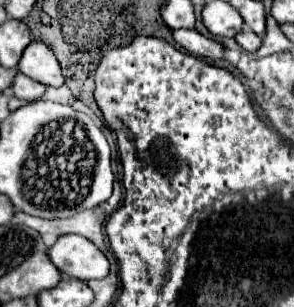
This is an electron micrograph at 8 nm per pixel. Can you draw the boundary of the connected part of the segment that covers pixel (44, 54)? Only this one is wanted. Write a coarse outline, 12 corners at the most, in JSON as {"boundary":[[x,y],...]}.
{"boundary":[[32,41],[18,69],[34,81],[64,83],[52,49]]}

